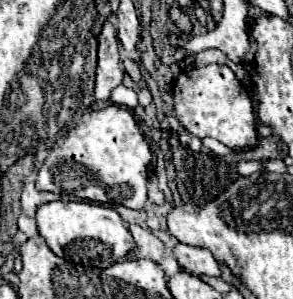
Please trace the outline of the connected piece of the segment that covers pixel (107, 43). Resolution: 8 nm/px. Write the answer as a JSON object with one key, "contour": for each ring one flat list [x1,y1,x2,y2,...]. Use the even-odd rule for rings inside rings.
{"contour":[[107,20,98,36,97,70,95,70,95,100,109,100,109,92,121,84,123,70,119,68,117,28]]}

